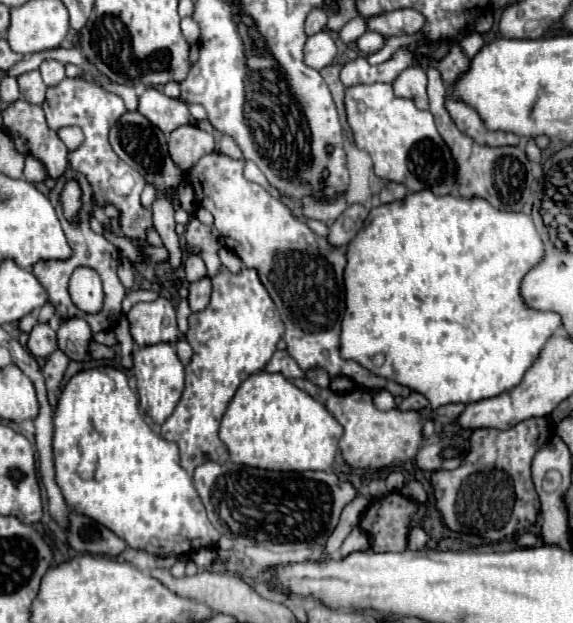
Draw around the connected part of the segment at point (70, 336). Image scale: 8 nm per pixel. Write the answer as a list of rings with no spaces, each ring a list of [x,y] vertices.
[[[62,318],[58,326],[58,348],[72,360],[90,360],[88,342],[90,326],[84,318]]]

